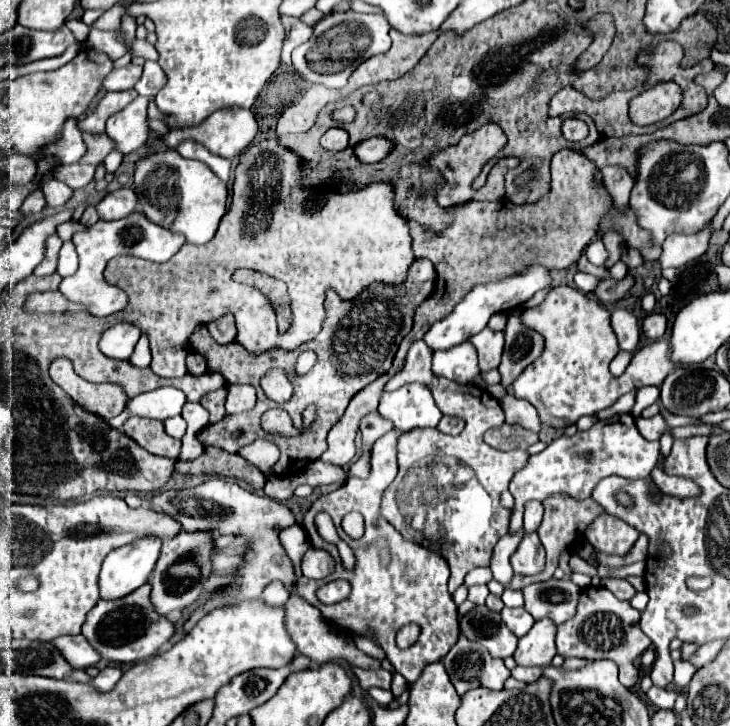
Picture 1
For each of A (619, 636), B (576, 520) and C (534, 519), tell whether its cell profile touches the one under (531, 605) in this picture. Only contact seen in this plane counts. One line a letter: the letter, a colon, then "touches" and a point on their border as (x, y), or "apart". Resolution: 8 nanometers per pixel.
A: touches (575, 610)
B: touches (536, 582)
C: apart

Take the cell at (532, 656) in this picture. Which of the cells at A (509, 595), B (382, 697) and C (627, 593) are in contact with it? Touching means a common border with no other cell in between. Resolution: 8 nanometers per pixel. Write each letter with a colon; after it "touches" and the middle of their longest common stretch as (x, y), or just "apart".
A: apart
B: apart
C: apart

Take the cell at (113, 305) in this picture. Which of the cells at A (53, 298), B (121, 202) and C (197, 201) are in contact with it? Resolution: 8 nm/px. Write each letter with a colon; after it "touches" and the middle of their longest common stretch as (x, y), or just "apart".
A: touches (72, 301)
B: touches (113, 219)
C: touches (166, 228)

